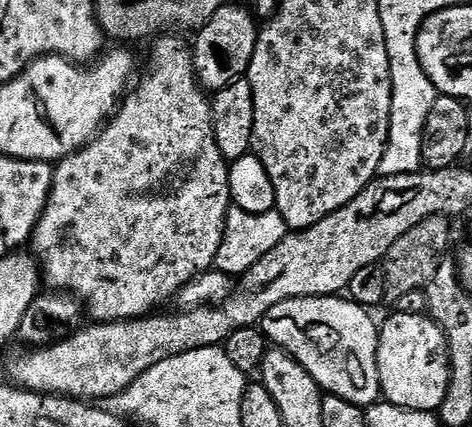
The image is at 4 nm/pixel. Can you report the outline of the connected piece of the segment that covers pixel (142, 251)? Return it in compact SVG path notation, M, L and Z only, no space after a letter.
M171 34L160 35L156 40L159 41L151 48L151 65L148 66L143 81L135 89L132 87L122 97L121 103L114 109L110 119L96 131L95 135L79 151L74 152L71 156L66 156L65 159L54 165L55 177L52 180L50 177L49 180L47 202L43 205L43 210L40 212L29 237L29 247L31 246L32 250L35 251L33 256L37 261L42 283L46 287L48 284L51 287L48 289L54 290L56 293L70 294L80 305L83 303L87 307L88 314L92 316L90 319L95 322L142 318L154 313L158 309L155 307L162 300L167 300L170 296L171 299L178 297L183 287L212 267L214 256L223 238L224 223L229 213L229 193L225 168L211 139L209 100L201 91L191 69L190 51L186 47L179 48L178 42L175 41L178 39Z

